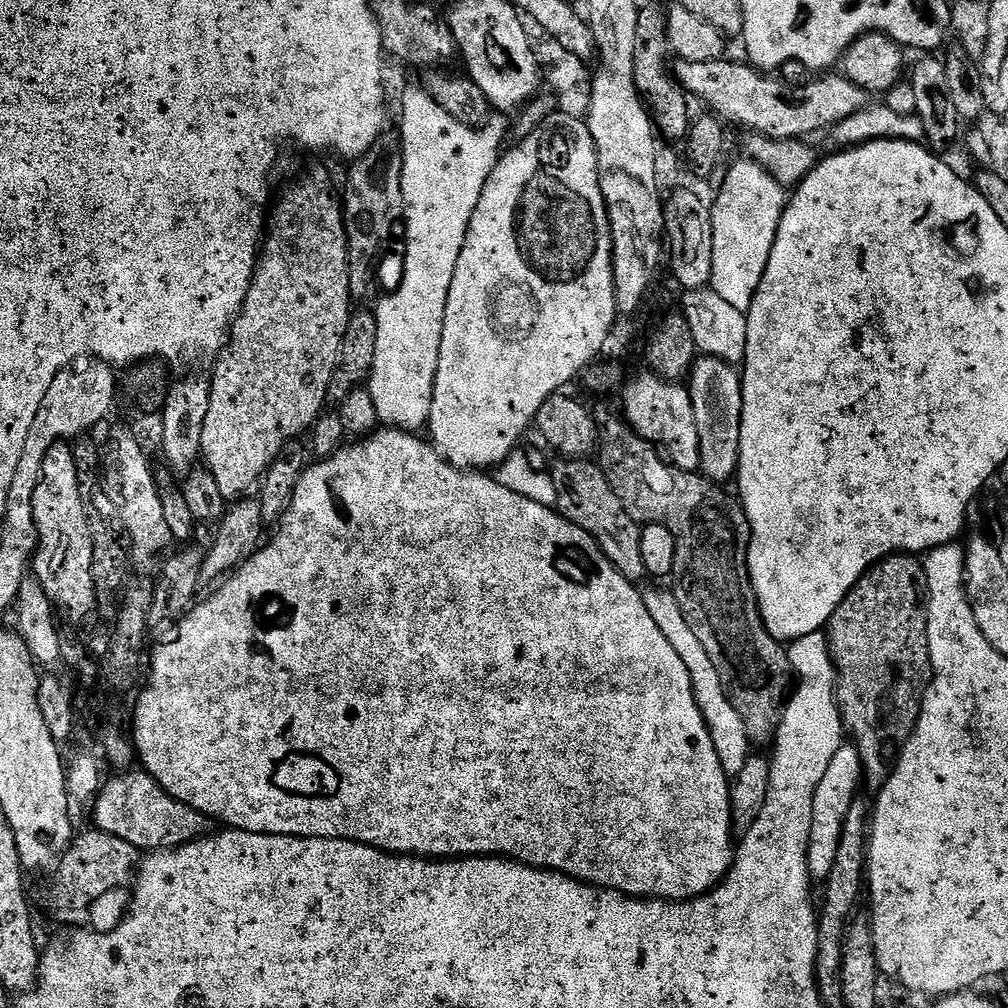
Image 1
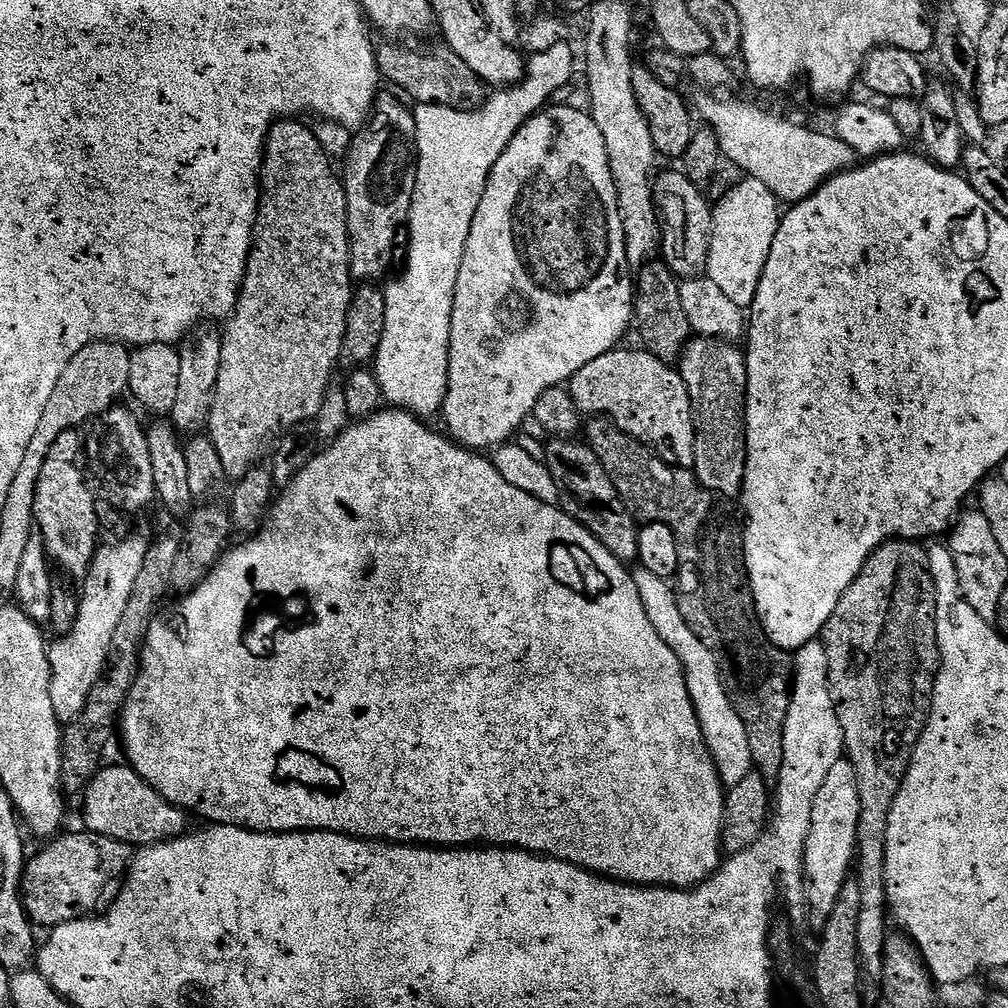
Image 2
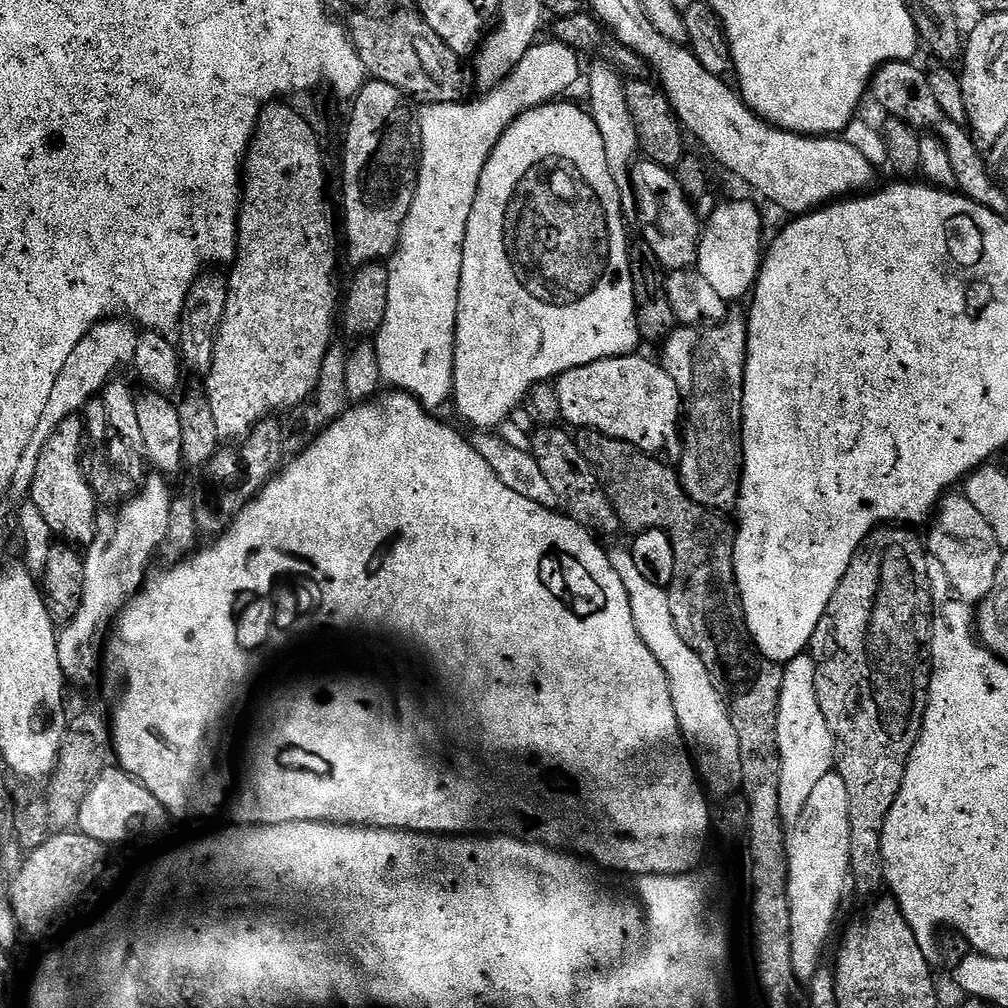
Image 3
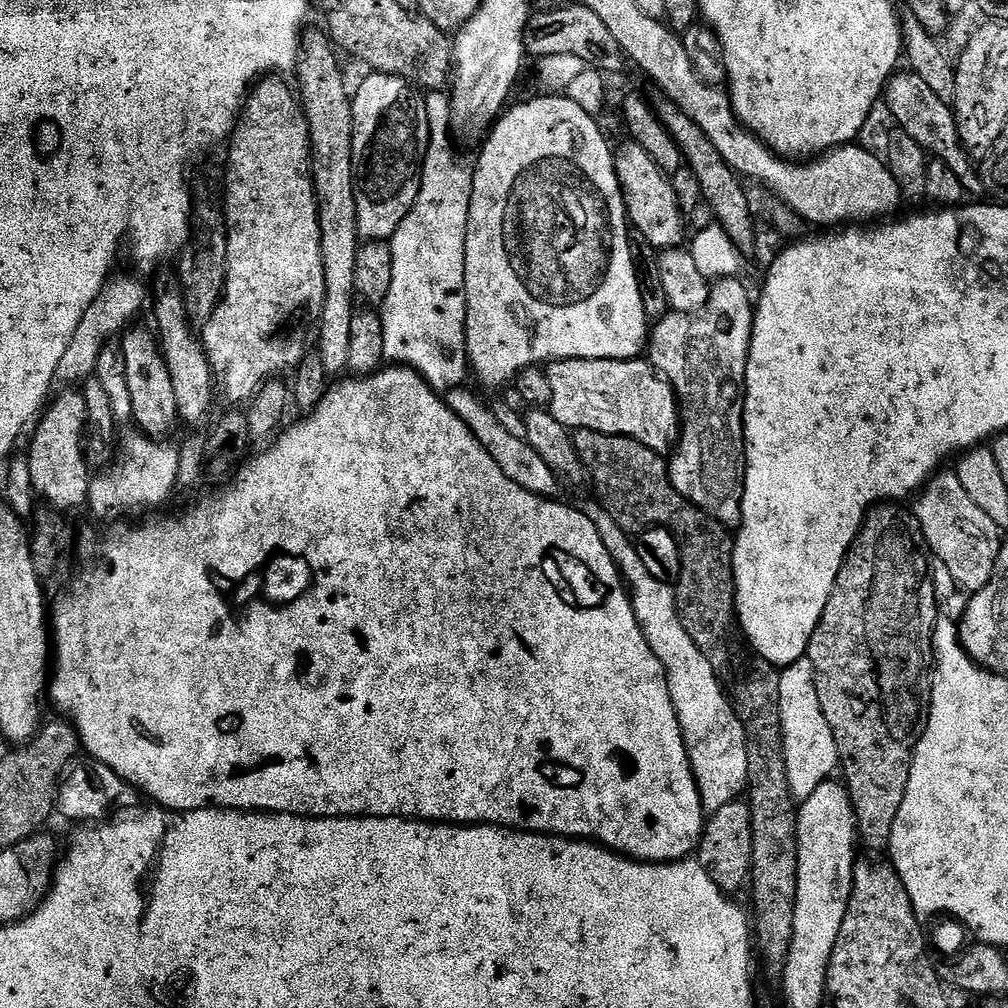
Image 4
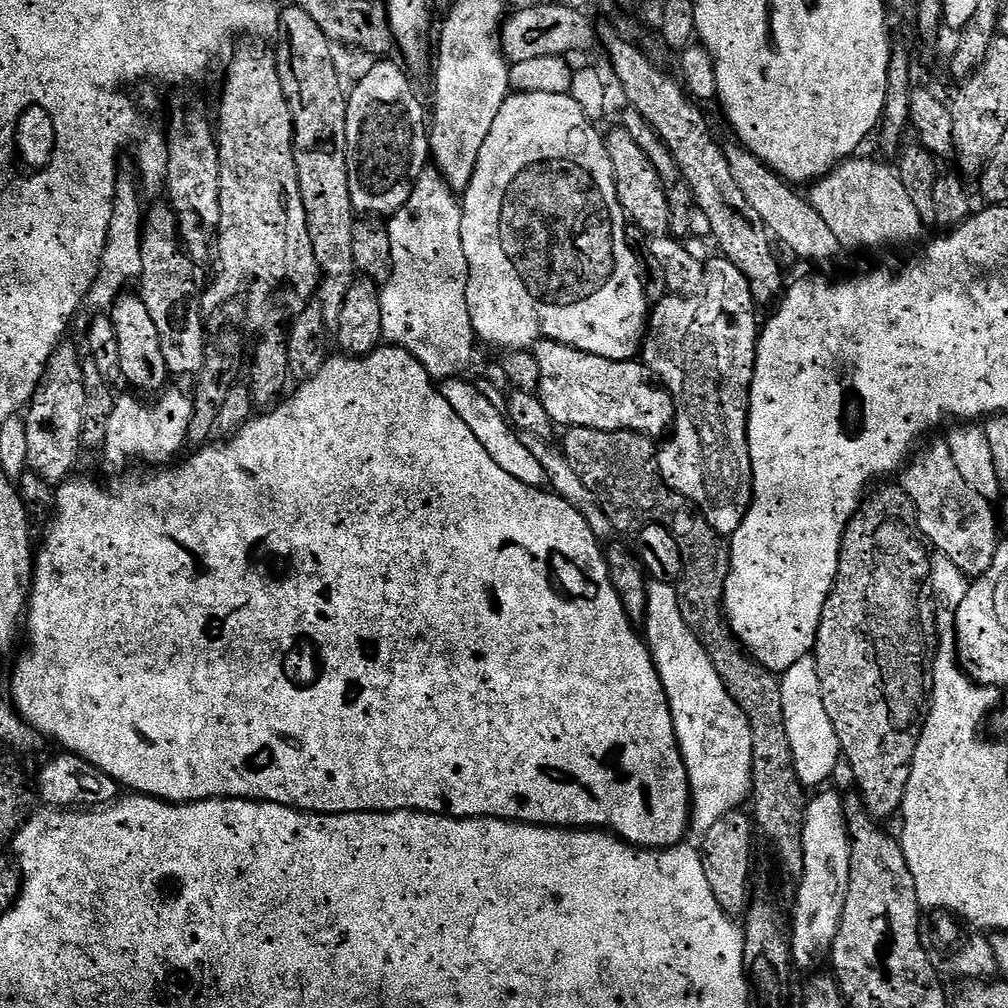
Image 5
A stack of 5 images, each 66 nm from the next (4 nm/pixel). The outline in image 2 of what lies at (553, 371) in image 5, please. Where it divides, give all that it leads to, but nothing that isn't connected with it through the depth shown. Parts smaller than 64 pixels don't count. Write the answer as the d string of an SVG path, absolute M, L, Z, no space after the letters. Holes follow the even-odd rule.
M620 346L602 354L602 358L594 358L594 362L586 362L586 366L582 366L582 370L578 370L578 374L572 376L566 387L572 401L576 403L576 409L585 417L610 420L618 430L655 449L672 467L691 469L696 441L692 421L692 399L686 382L671 363L660 360L649 352L643 350L627 352L624 346Z

